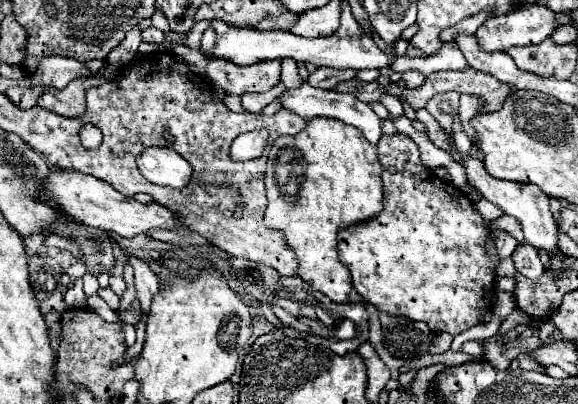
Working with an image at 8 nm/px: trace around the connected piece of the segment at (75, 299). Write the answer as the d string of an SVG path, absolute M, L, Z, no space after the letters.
M76 280L74 288L70 288L70 290L64 294L64 300L66 300L66 304L68 304L72 310L86 306L86 296L84 296L84 292L82 292L82 282L80 282L80 280Z

